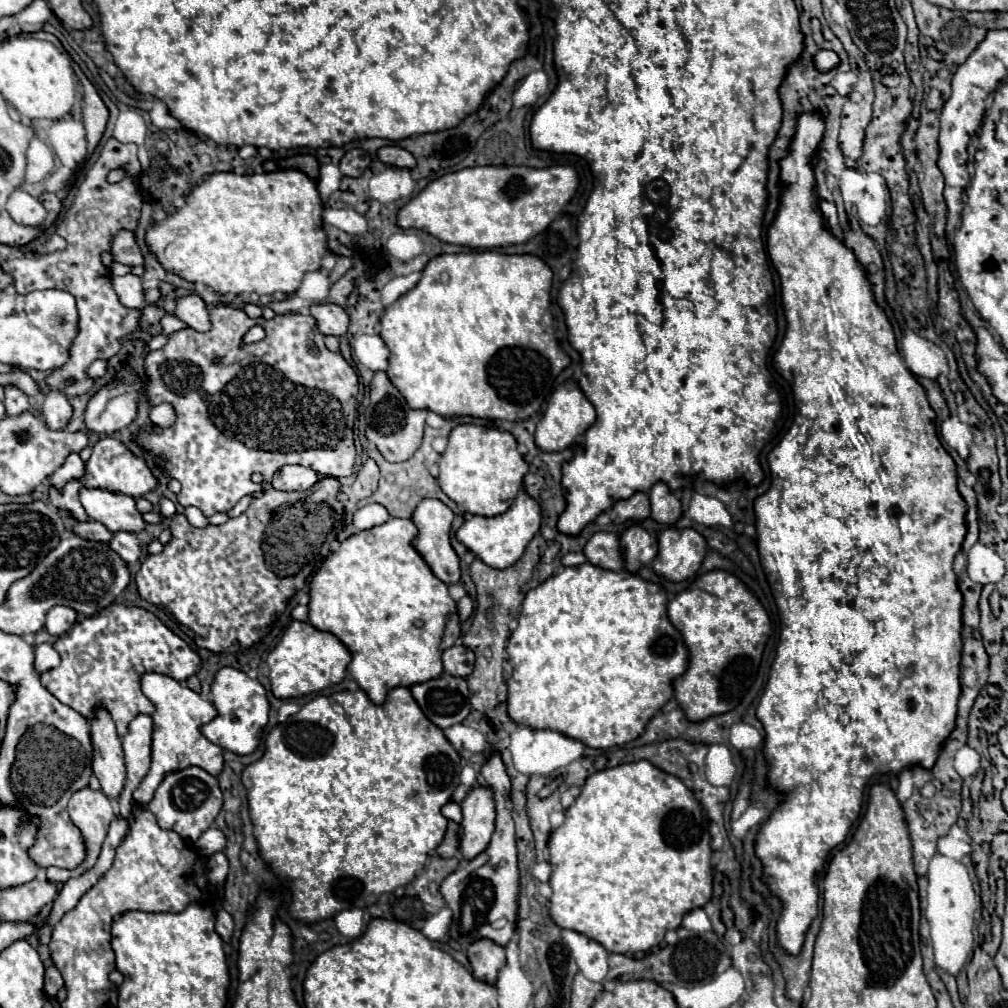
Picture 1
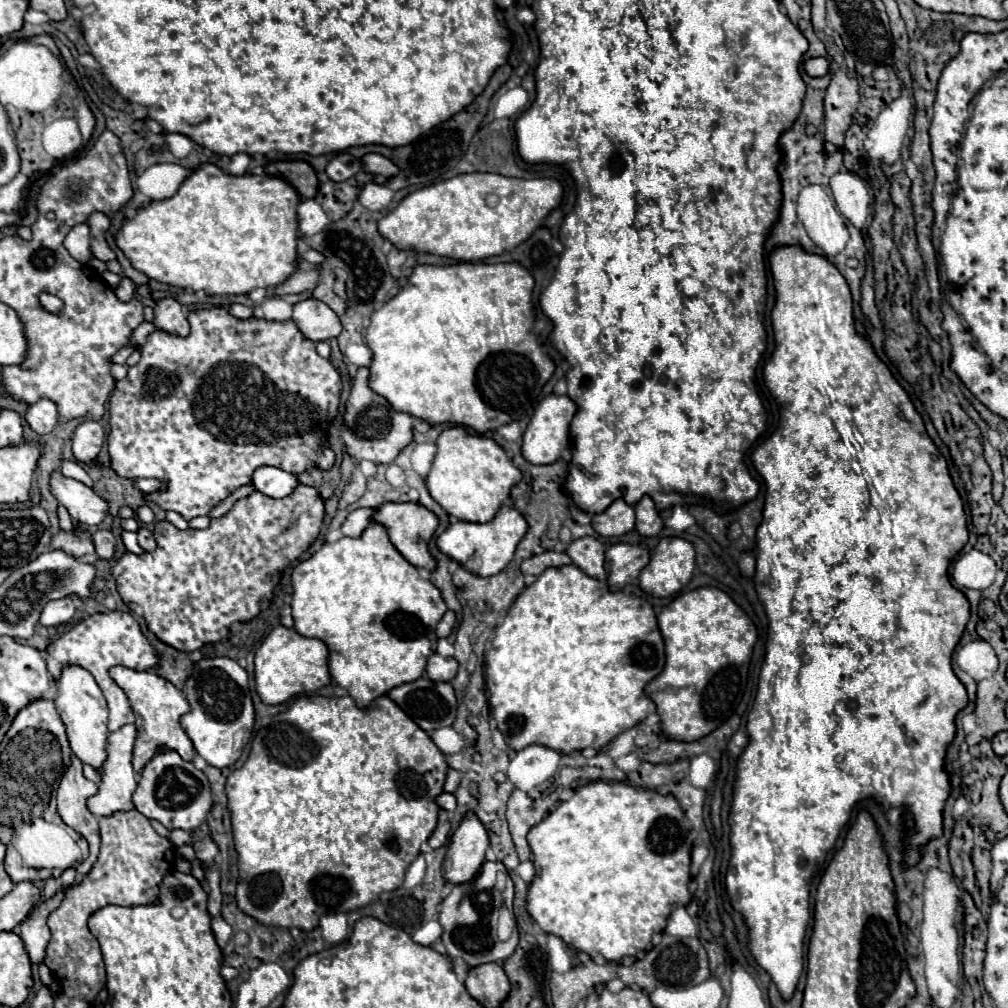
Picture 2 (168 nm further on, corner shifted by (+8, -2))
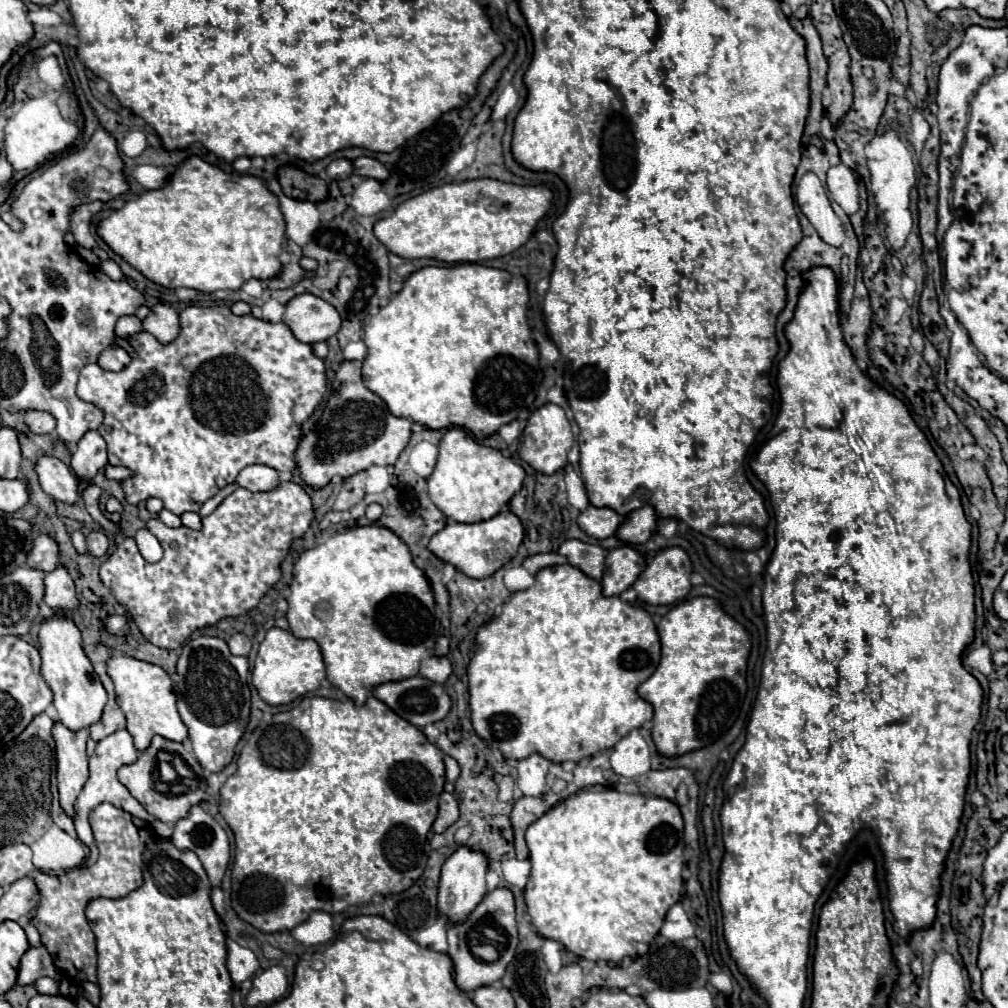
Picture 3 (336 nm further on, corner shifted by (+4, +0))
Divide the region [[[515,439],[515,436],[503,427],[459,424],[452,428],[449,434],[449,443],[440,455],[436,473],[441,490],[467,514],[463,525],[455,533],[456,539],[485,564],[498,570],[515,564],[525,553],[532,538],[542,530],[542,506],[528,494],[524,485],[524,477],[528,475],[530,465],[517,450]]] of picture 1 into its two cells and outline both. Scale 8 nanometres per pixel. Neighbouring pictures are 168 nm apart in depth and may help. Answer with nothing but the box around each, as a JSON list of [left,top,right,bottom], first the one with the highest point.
[[436,424,530,516],[455,488,542,570]]

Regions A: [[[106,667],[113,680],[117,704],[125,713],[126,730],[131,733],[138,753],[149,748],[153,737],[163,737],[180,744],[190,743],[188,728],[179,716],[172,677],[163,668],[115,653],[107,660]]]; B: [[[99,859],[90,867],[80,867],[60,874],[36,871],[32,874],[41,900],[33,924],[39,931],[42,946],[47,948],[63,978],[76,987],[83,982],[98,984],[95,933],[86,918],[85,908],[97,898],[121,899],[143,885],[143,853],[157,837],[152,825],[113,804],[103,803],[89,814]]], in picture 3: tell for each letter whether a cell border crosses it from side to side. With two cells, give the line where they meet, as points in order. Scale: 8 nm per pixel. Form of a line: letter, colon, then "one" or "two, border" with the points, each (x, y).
A: one
B: one

